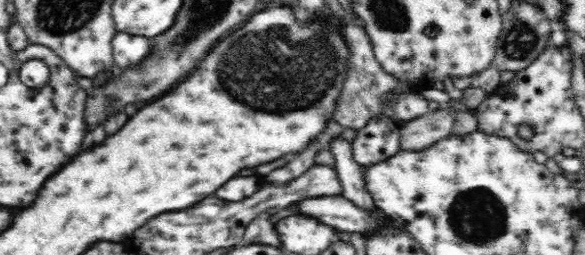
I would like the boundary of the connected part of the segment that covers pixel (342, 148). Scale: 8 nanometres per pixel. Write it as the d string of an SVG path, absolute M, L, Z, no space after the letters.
M342 136L333 138L330 151L334 156L335 170L342 184L342 195L347 200L361 206L363 210L376 210L370 192L366 188L365 168L358 164L352 156L352 144Z

